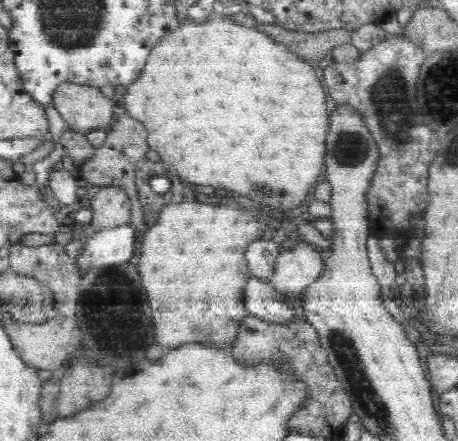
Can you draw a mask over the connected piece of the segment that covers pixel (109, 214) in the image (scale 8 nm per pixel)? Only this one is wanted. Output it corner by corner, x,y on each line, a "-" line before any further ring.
103,185
93,196
91,227
94,231
109,229
130,221
131,201
124,187

